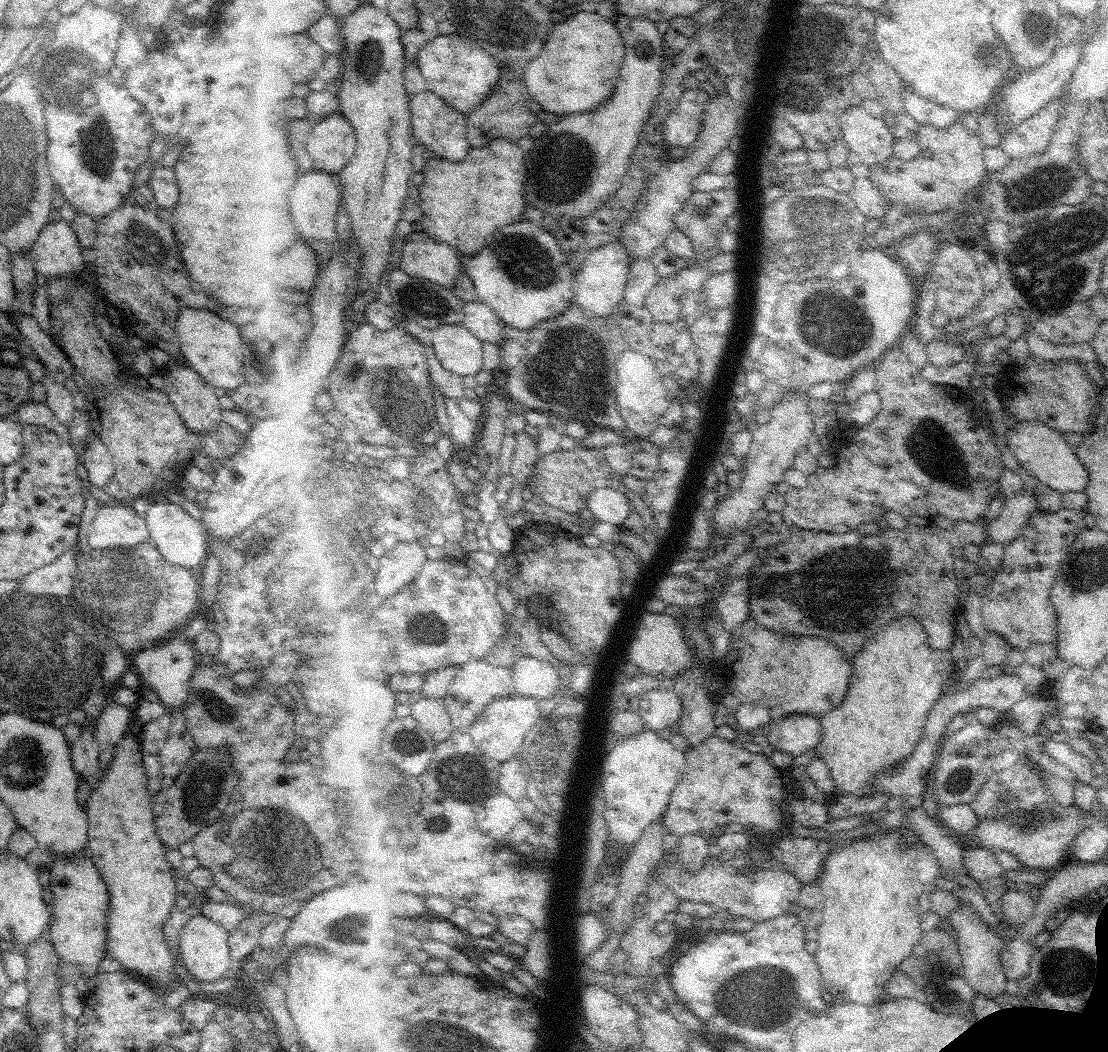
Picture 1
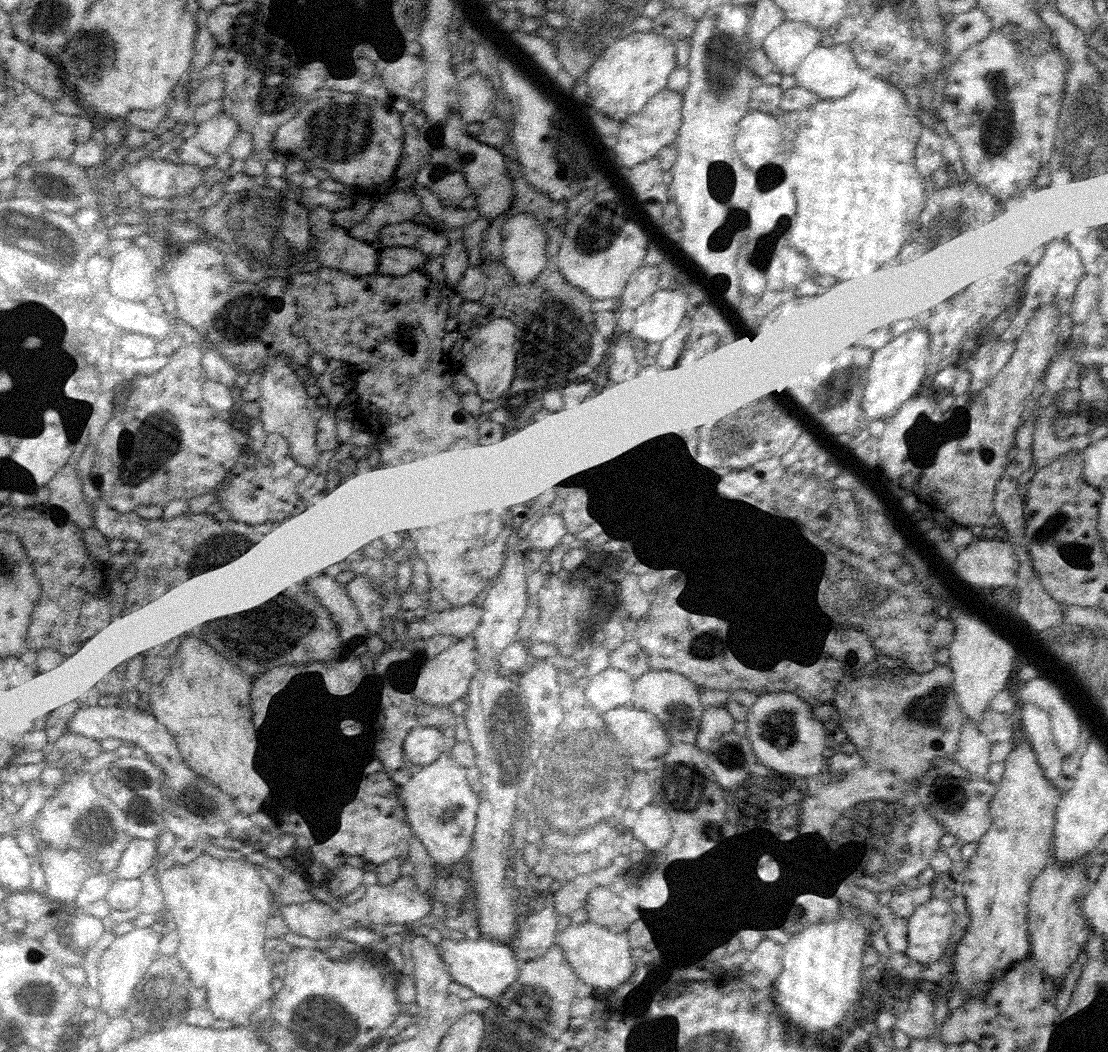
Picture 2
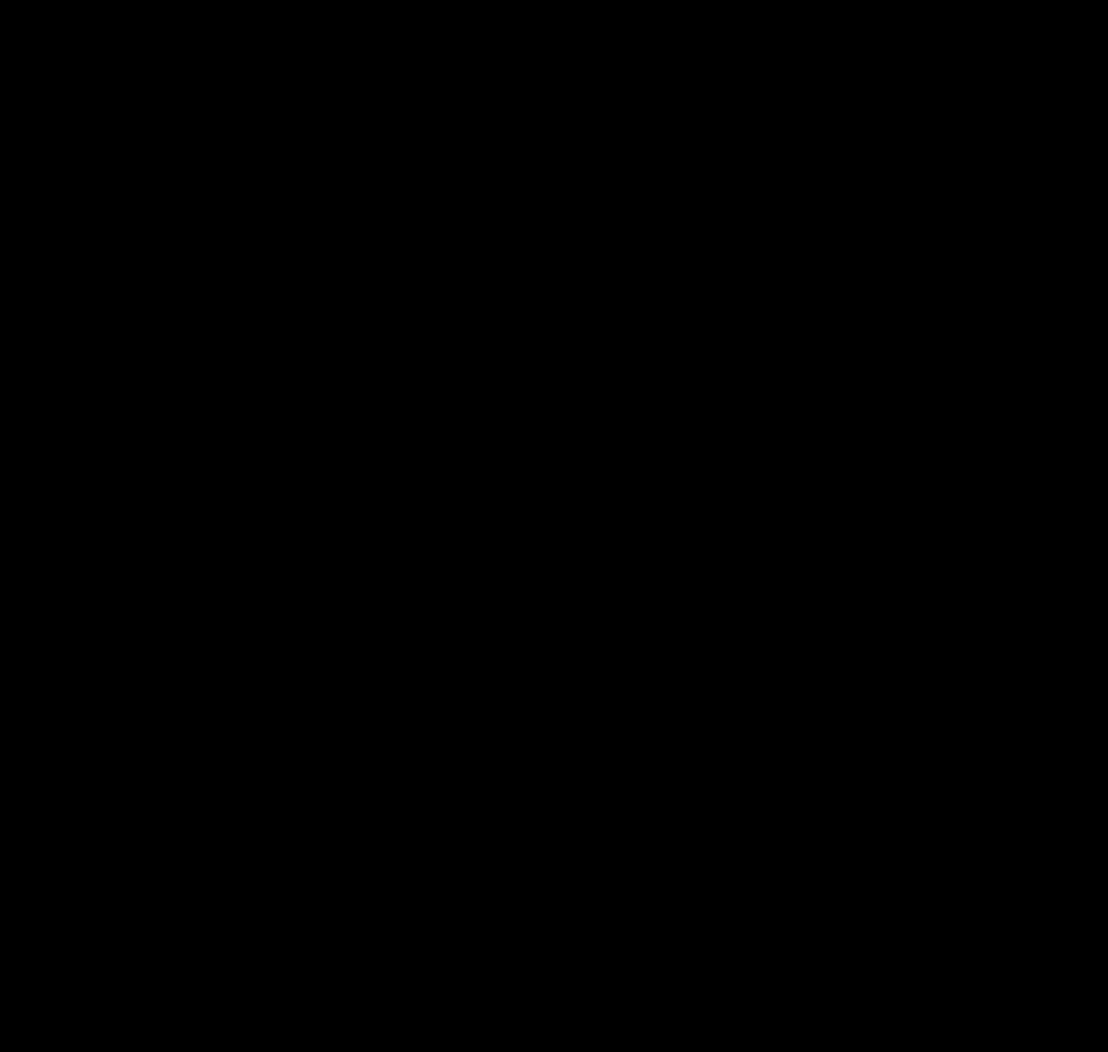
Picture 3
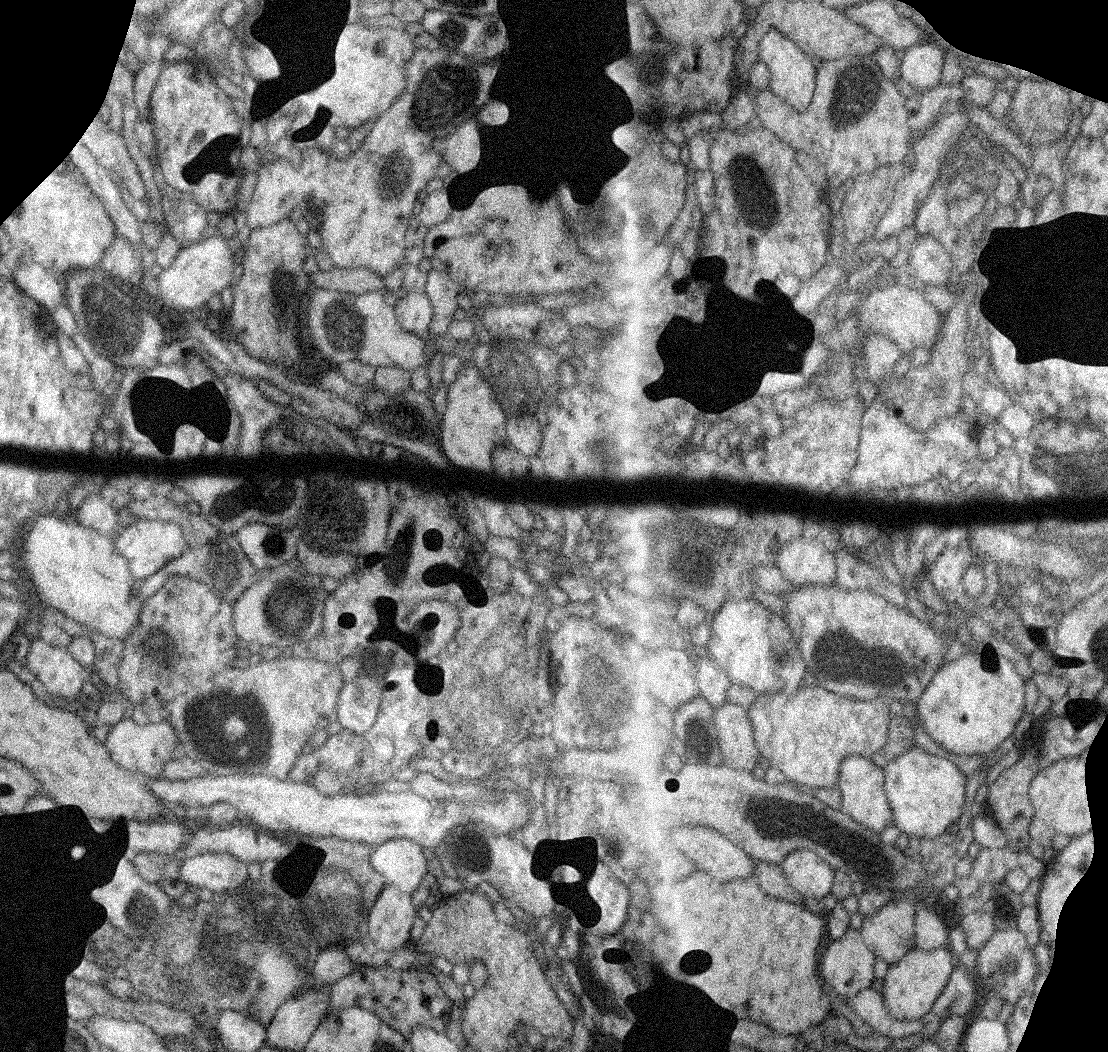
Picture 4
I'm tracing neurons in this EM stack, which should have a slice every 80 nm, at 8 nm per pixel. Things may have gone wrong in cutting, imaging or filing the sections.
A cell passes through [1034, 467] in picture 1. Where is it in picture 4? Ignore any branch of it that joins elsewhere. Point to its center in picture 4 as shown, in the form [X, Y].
[792, 78]

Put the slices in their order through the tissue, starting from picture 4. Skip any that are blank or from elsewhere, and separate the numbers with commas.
4, 2, 1

